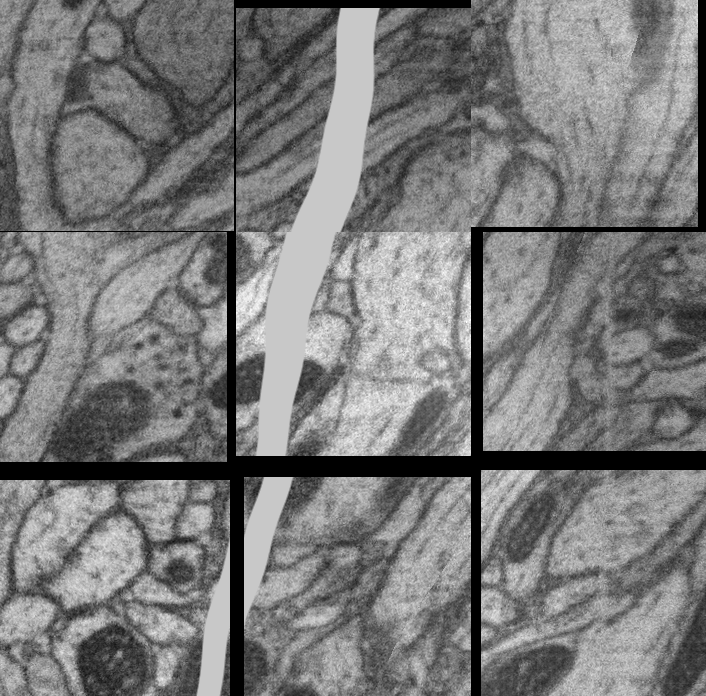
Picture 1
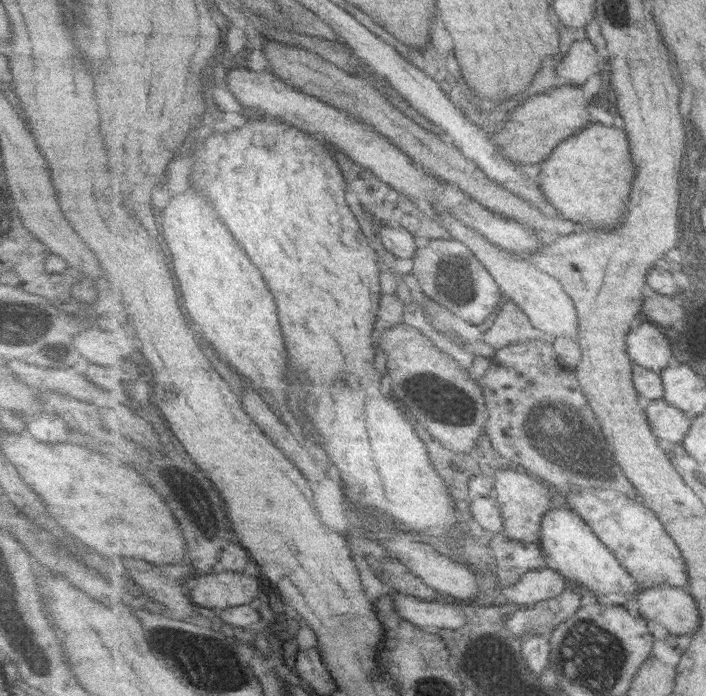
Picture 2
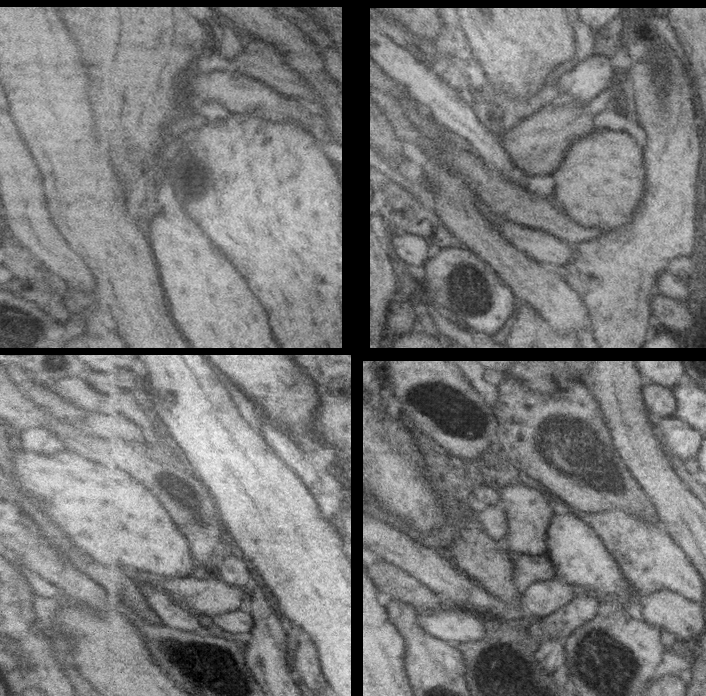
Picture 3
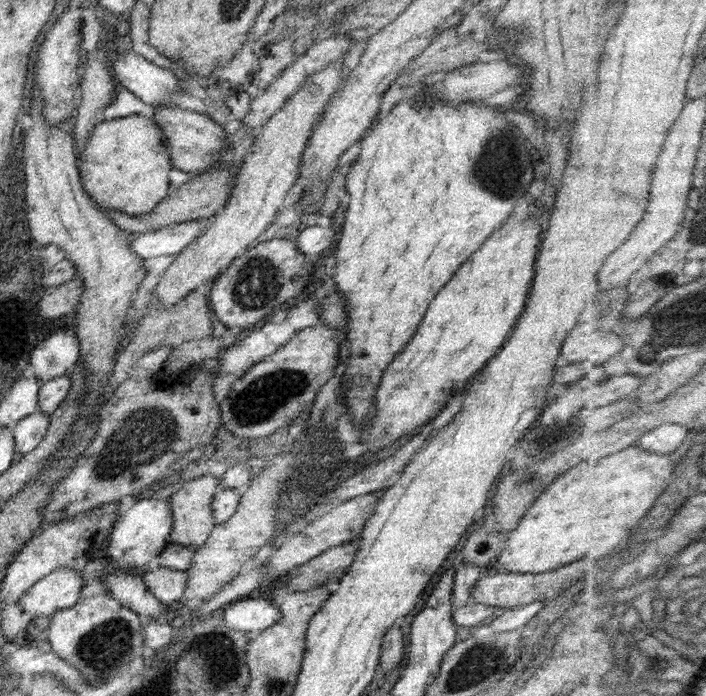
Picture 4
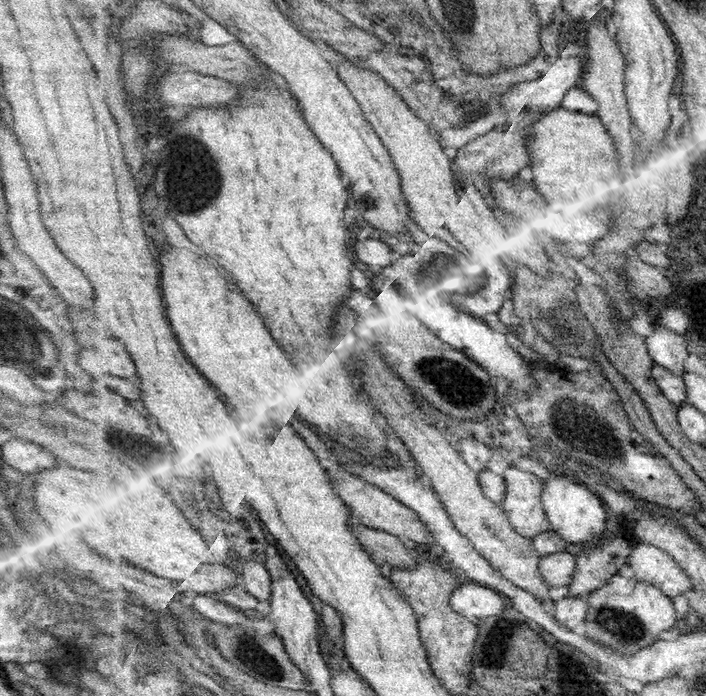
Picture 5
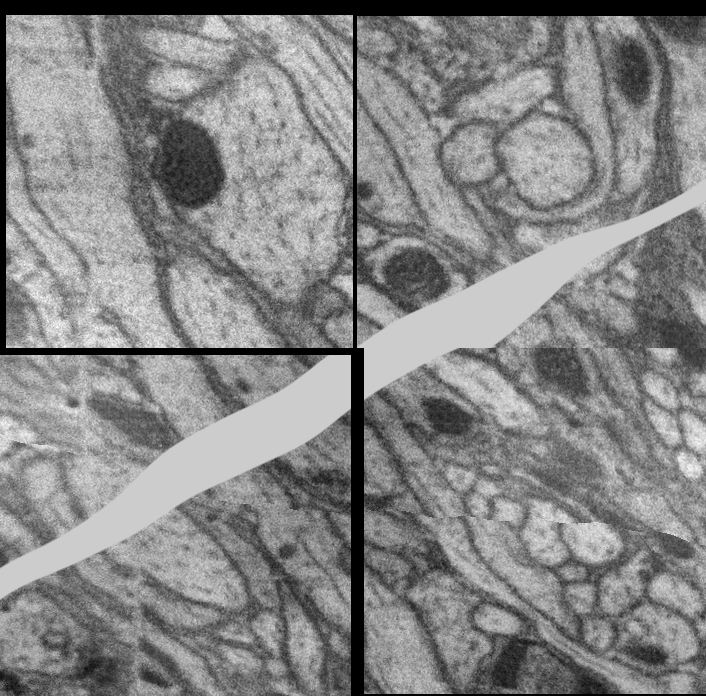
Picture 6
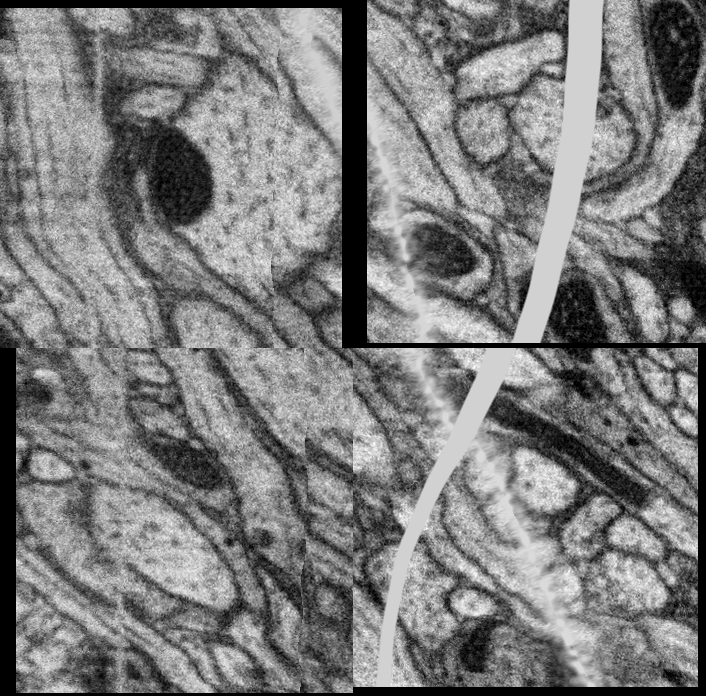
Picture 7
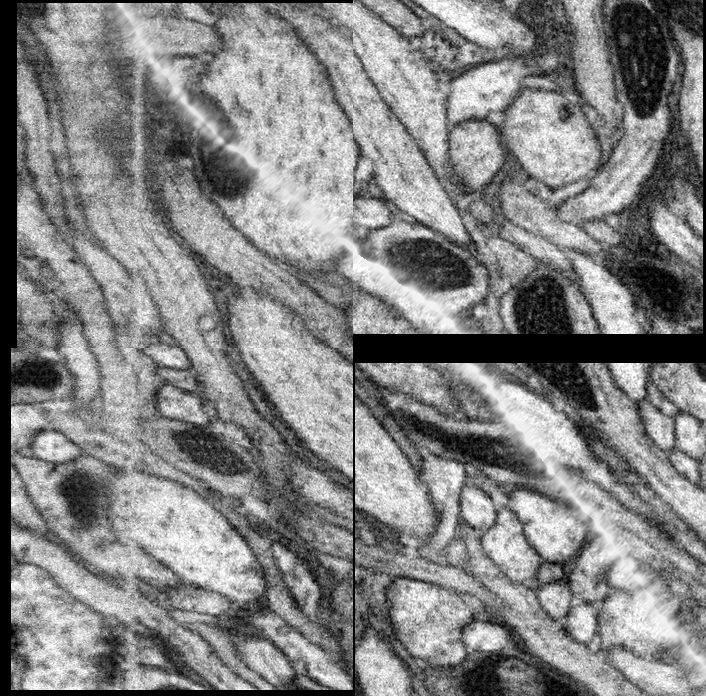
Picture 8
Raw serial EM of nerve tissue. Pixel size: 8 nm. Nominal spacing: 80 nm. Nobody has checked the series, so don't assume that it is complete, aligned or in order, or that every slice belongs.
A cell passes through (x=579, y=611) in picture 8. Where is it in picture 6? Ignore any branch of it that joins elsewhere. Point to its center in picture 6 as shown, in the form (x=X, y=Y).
(x=598, y=631)

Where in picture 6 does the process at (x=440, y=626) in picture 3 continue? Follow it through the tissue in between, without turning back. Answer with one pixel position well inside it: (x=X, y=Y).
(x=491, y=619)

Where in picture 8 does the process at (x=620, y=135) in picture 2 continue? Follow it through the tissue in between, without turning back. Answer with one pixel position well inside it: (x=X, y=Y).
(x=551, y=138)

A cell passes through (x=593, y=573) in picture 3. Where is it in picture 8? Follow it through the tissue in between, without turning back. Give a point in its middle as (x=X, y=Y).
(x=552, y=530)

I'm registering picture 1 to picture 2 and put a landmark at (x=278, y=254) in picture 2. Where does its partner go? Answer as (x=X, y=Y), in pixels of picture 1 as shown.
(x=453, y=239)

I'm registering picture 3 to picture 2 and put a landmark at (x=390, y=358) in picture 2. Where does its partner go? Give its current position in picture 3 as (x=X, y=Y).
(x=400, y=370)

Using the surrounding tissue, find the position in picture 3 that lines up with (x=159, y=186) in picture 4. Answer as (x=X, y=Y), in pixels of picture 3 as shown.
(x=563, y=194)

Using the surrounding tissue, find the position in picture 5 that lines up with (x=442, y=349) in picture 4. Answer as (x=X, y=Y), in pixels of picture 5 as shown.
(x=248, y=363)

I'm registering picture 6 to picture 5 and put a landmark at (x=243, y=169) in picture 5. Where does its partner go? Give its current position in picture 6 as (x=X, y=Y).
(x=245, y=164)

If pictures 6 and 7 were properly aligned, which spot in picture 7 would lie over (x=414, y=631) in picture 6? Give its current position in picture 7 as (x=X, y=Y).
(x=372, y=612)

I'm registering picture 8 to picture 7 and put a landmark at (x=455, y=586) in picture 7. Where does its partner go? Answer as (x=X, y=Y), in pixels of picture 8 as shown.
(x=463, y=618)

